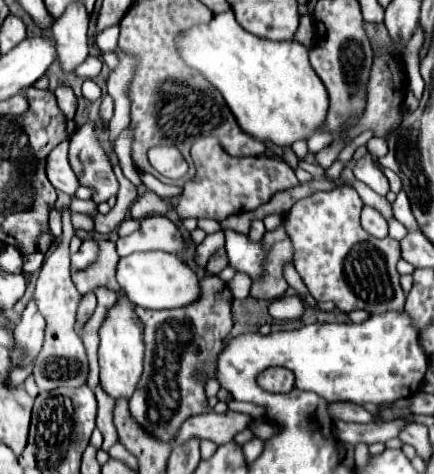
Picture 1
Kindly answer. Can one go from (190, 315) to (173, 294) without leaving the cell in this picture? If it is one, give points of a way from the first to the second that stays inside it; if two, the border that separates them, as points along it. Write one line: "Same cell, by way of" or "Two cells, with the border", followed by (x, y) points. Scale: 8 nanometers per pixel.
Two cells, with the border (136, 306), (142, 306), (143, 308), (148, 308), (151, 310), (172, 310), (175, 308), (184, 308), (189, 304), (194, 304), (201, 297), (201, 278)

